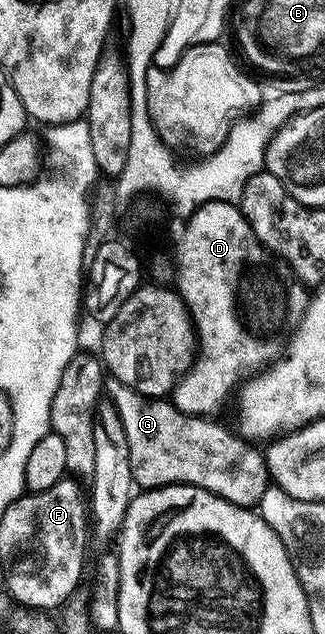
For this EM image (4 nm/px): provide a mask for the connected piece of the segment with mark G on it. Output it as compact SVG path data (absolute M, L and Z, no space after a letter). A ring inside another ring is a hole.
M116 379L106 380L105 391L125 427L136 488L192 483L238 507L258 508L261 497L265 497L269 476L267 456L255 448L258 446L254 442L244 439L232 428L231 432L223 423L214 423L214 418L186 415L166 398L151 399Z

